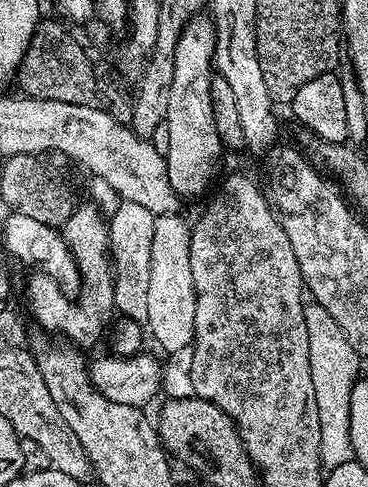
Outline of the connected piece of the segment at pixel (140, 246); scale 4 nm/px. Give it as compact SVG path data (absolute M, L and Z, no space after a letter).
M122 200L118 210L108 218L109 257L112 259L114 282L115 311L127 321L145 323L148 319L147 293L150 289L150 247L153 244L155 215L142 204Z

